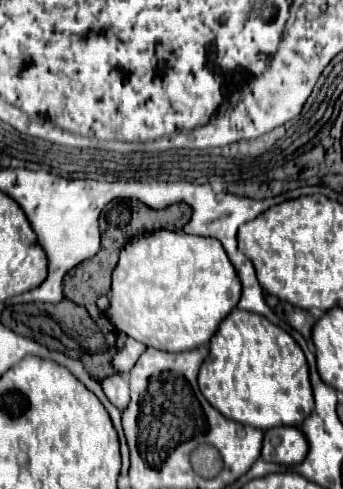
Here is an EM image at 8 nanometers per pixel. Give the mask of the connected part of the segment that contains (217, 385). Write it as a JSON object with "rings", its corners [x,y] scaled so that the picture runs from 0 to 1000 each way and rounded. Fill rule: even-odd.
{"rings":[[[673,636],[609,714],[615,722],[580,759],[580,796],[662,857],[778,881],[813,869],[872,873],[907,849],[918,816],[895,734],[860,693],[767,644]]]}

